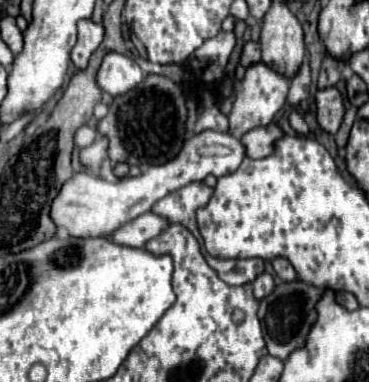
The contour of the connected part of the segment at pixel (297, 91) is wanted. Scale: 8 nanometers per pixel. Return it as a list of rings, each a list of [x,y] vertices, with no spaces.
[[[305,60],[305,64],[301,66],[299,74],[289,82],[289,96],[287,102],[291,106],[299,106],[301,100],[309,98],[309,84],[311,84],[311,76],[309,76],[309,60]]]

